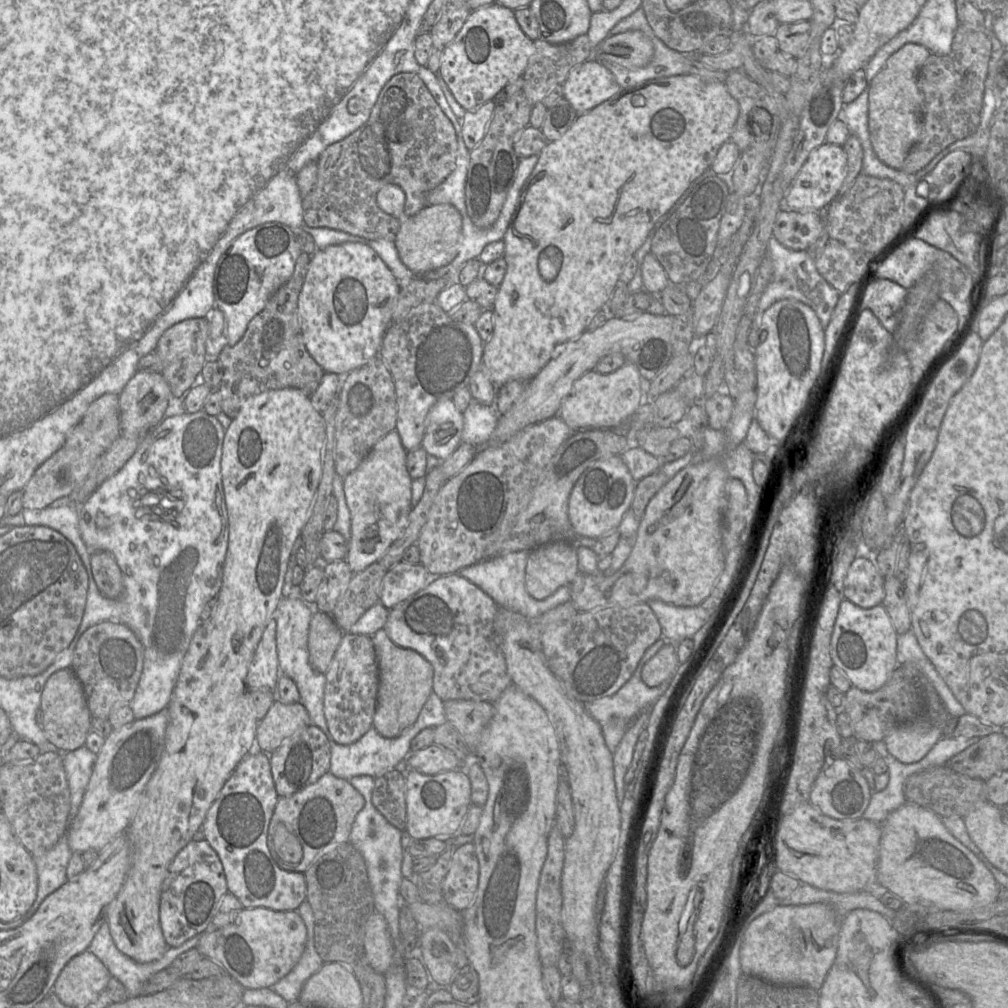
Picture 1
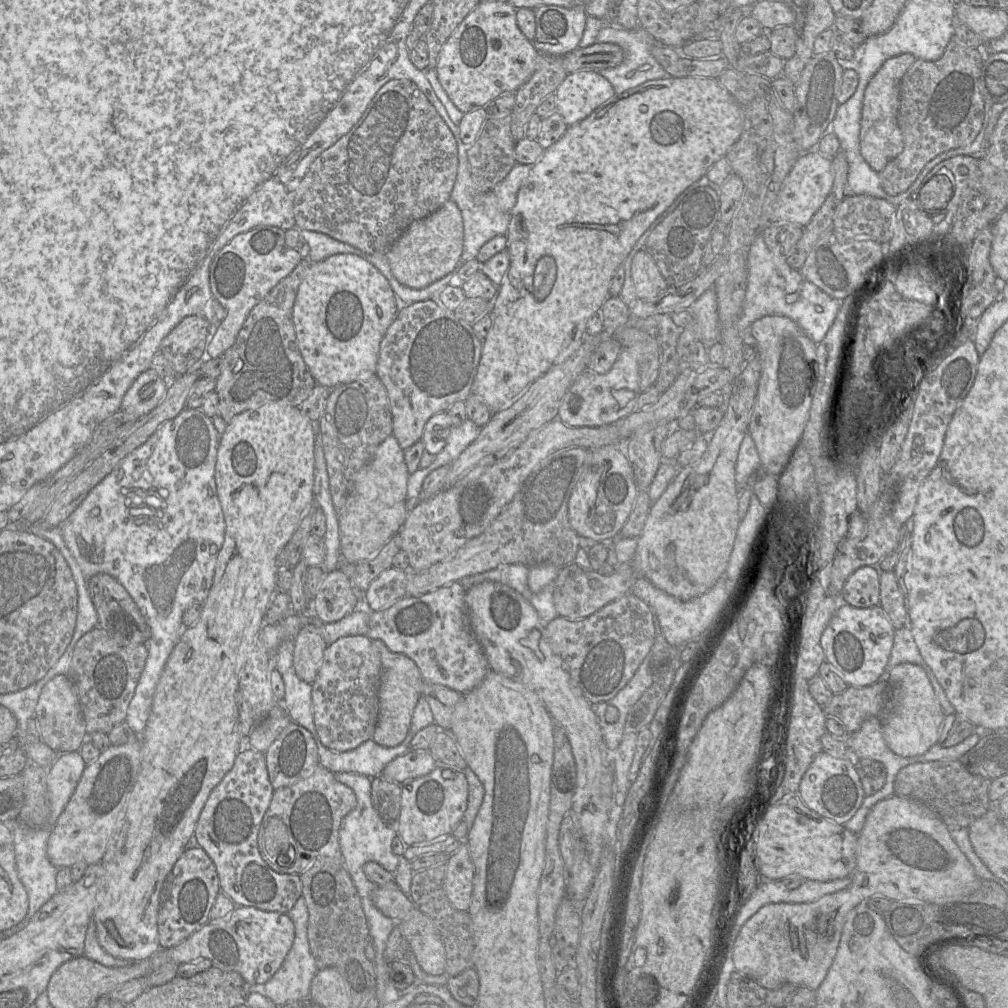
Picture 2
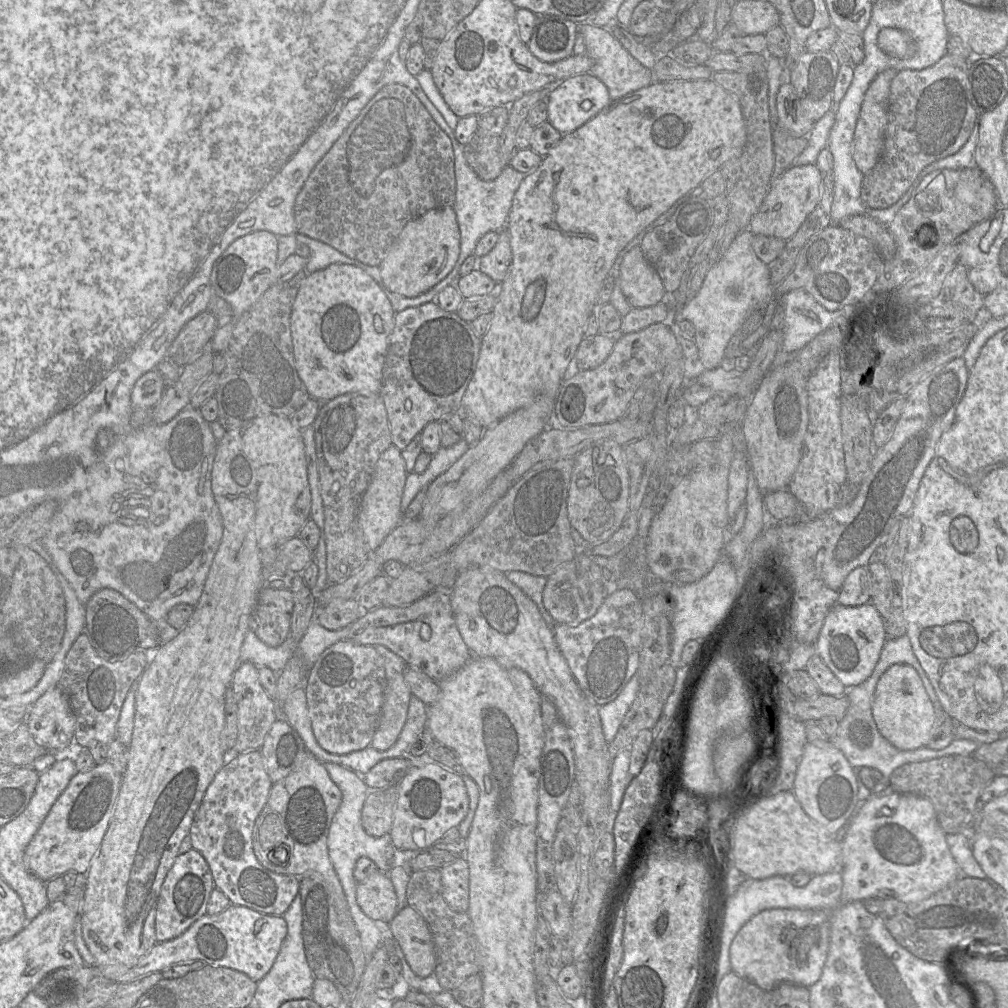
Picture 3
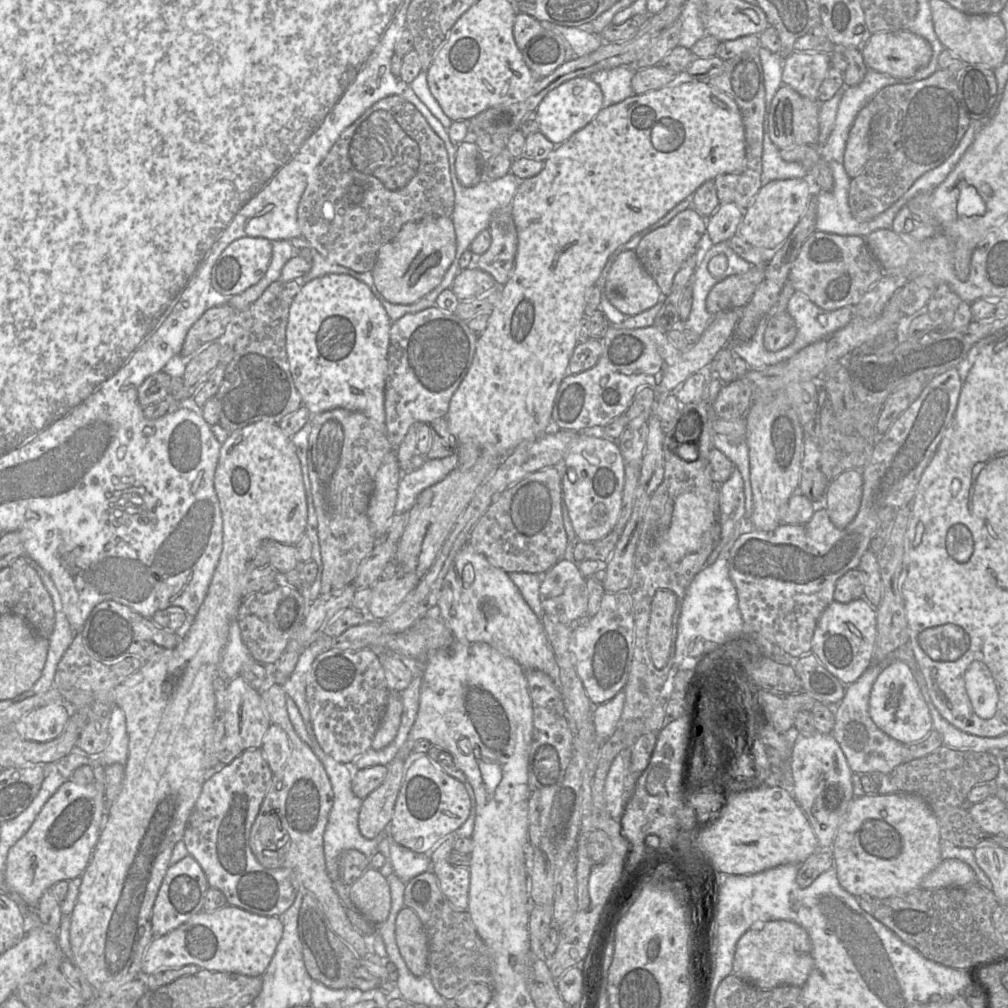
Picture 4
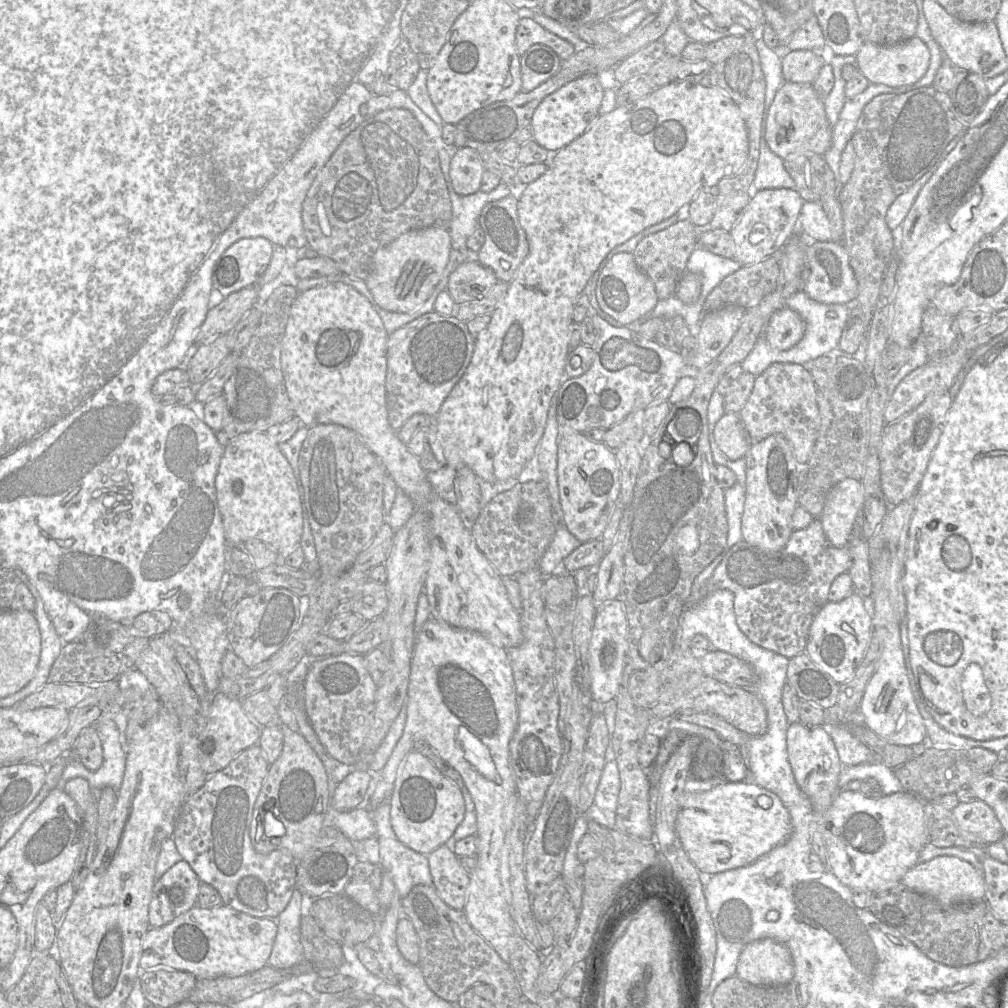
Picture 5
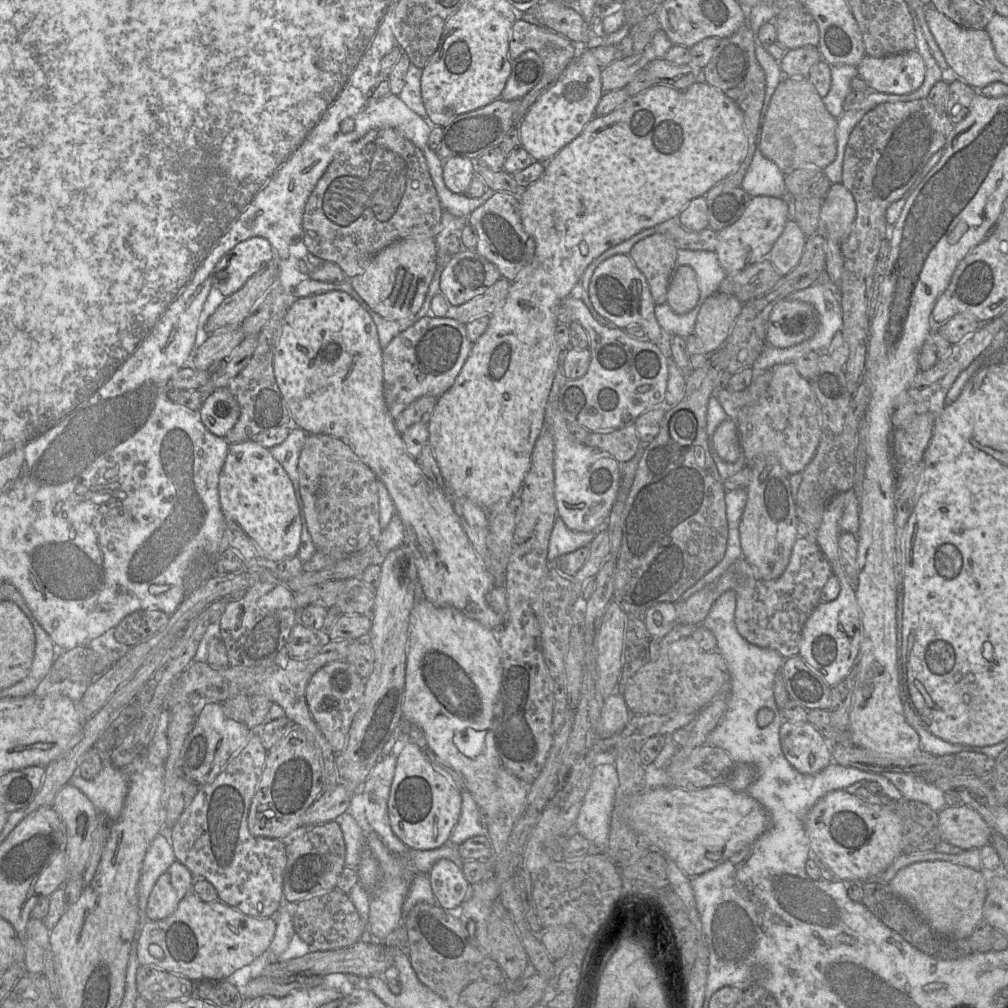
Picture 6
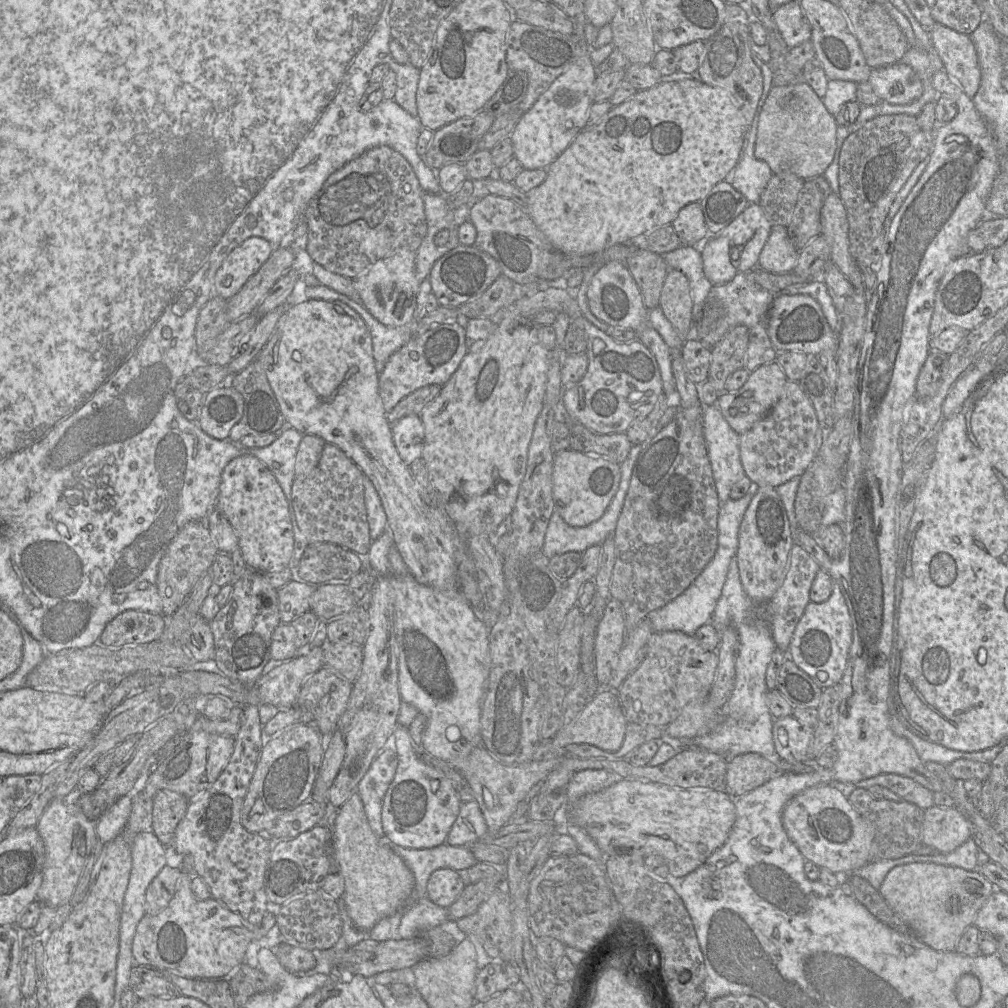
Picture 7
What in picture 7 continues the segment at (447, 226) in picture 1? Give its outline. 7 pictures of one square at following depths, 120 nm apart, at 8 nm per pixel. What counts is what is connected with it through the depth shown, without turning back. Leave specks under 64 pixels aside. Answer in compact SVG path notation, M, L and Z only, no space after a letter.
M401 249L371 265L354 280L360 302L369 313L387 327L410 323L416 313L420 282L416 277L416 252Z

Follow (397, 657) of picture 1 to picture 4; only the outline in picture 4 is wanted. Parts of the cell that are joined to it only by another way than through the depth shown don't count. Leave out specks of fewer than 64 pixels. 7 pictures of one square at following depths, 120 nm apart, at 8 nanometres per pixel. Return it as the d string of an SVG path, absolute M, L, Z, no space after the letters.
M390 691L386 709L372 741L372 749L381 750L395 739L401 724L402 712L403 702L401 693Z

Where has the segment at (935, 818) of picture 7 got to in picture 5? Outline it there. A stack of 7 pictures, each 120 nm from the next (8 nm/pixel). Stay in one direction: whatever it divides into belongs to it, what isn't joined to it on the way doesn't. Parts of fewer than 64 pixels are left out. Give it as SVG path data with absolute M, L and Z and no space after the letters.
M982 800L959 803L952 809L952 814L957 826L975 845L987 846L1005 836L994 811Z

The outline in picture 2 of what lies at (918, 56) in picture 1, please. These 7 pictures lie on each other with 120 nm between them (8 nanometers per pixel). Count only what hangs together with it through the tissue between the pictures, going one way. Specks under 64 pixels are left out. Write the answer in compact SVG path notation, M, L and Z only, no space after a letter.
M903 53L887 59L872 76L865 90L861 131L860 151L873 170L880 173L886 165L904 149L903 135L898 125L899 90L901 80L916 57Z

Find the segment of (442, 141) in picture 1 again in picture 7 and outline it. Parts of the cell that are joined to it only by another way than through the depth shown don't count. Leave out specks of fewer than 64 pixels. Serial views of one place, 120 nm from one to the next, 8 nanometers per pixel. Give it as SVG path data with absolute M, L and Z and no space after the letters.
M389 146L364 152L332 173L310 200L304 213L309 259L341 276L355 279L371 265L401 249L417 251L427 235L424 191L407 159Z

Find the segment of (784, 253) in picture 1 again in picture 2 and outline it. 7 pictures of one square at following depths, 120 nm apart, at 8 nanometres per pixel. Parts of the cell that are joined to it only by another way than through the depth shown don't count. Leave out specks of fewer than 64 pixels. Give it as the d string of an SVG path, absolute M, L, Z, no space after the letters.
M760 230L755 236L748 254L747 288L738 329L744 333L762 317L782 315L796 322L814 343L820 343L836 318L840 300L832 298L809 282L800 270L792 269L787 263L787 257L771 252L762 232Z

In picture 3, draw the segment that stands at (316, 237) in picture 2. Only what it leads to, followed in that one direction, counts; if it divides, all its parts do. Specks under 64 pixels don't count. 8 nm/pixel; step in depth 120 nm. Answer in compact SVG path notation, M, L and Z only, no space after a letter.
M296 233L295 236L298 243L306 244L310 249L310 256L305 265L305 271L308 274L324 269L334 263L351 264L361 268L361 262L349 258L324 242L310 238L301 233Z

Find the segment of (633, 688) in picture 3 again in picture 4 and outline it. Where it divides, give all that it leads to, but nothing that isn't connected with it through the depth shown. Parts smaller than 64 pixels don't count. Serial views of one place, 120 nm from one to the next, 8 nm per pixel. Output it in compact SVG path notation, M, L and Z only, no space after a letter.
M621 690L609 701L594 706L592 722L596 735L601 741L606 741L616 730L621 721L624 702L625 693Z

